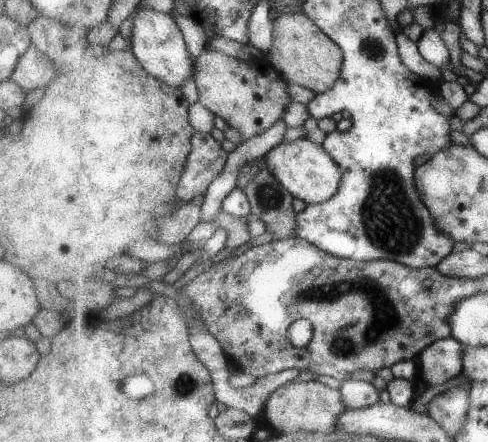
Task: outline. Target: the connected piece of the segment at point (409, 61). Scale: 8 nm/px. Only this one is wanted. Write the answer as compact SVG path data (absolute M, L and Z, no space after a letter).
M395 29L395 37L397 37L397 49L399 55L403 59L403 63L419 77L430 80L435 84L440 84L442 79L441 70L427 62L419 52L419 49L413 41L411 41L402 29Z

